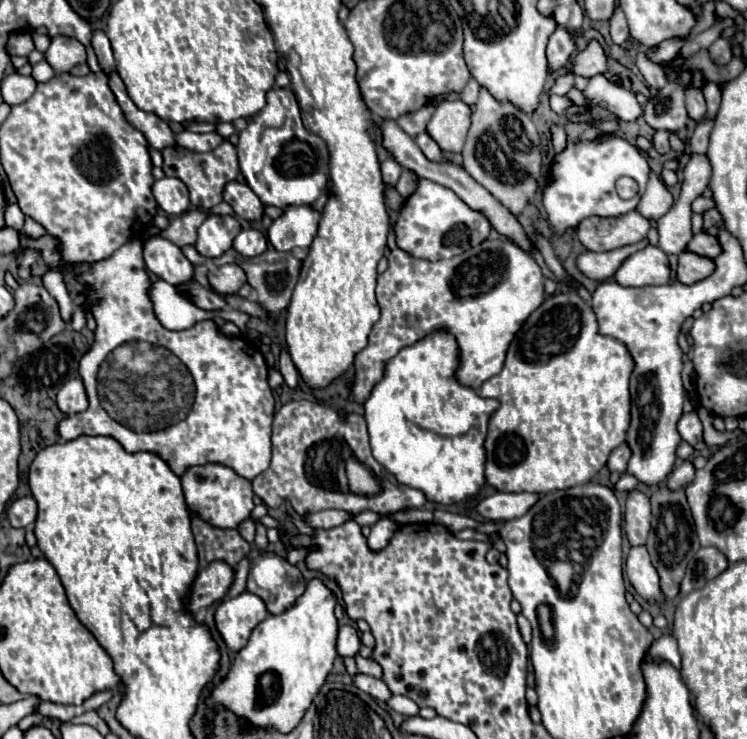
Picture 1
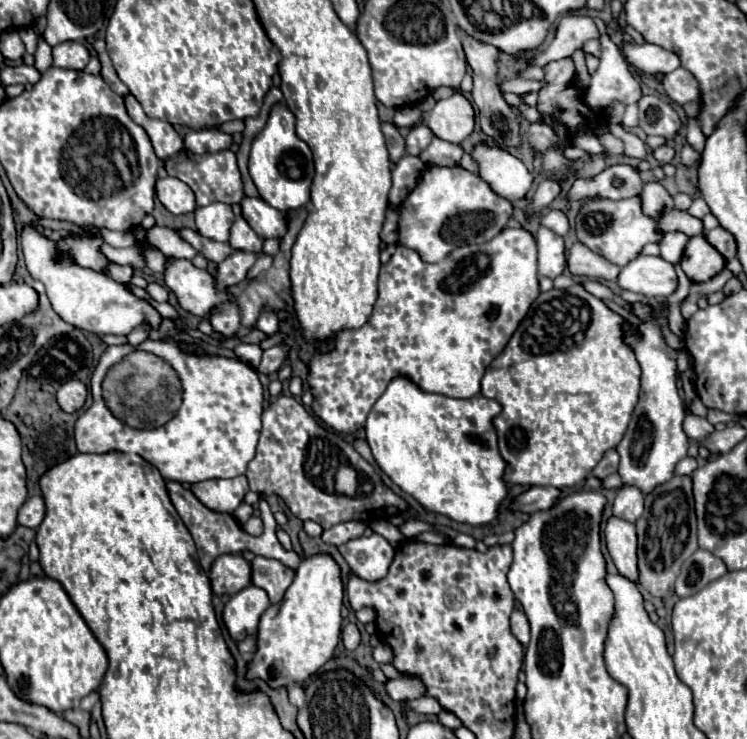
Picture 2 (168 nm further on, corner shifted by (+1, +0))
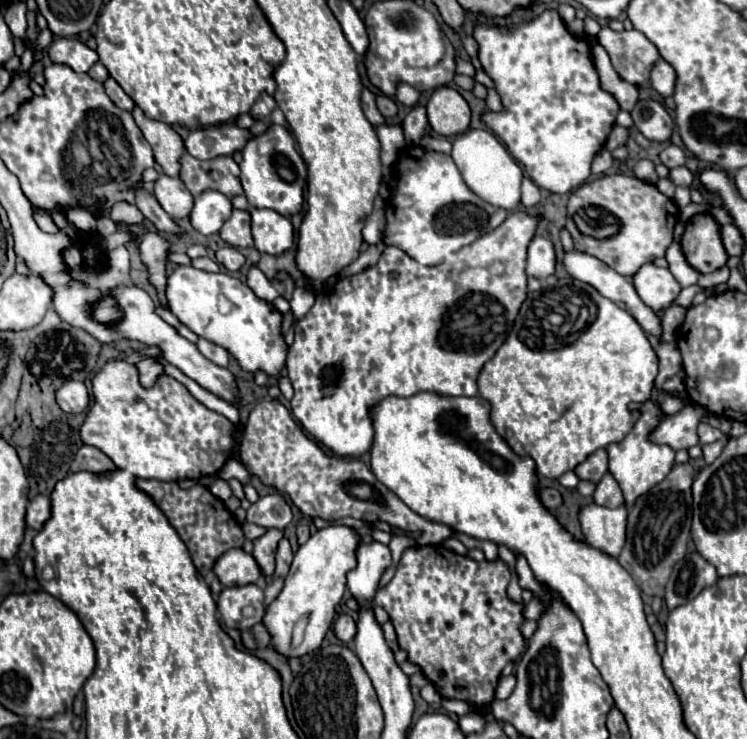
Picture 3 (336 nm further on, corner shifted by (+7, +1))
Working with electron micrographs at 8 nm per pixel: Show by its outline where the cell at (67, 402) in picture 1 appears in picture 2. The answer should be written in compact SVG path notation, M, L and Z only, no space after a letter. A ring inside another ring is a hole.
M77 379L63 383L57 391L57 403L65 413L81 411L85 401L87 401L87 387Z

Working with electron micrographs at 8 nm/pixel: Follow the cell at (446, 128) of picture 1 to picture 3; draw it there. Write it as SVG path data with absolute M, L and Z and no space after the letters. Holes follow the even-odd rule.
M441 86L427 102L427 118L437 134L457 136L469 128L471 110L457 90Z

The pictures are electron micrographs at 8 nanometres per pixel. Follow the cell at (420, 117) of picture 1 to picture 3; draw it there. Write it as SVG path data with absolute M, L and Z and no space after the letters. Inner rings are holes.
M379 94L379 96L377 96L377 110L379 110L385 118L393 118L393 116L397 114L397 104L395 104L393 98Z

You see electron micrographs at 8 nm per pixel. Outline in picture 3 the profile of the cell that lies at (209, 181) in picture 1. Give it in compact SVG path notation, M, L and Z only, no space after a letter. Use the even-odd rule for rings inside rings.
M187 152L181 158L181 180L193 196L213 188L233 198L243 194L239 180L239 166L231 156L219 156L213 160L197 160Z

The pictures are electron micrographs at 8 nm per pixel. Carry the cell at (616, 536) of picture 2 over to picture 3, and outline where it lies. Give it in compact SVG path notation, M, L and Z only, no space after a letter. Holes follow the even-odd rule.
M587 504L579 510L579 522L585 540L611 556L619 556L625 544L625 524L627 510L625 506L607 508L599 504Z

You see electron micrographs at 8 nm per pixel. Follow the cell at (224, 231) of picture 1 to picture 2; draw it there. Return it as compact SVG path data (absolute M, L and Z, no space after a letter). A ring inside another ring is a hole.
M211 203L195 209L197 231L213 241L229 241L229 229L233 225L233 211L229 205Z

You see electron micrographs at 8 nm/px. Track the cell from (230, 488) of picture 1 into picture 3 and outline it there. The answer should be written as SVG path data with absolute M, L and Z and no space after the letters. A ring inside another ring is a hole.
M217 480L217 482L213 482L211 486L209 486L209 490L213 492L213 496L217 496L219 500L223 500L223 502L227 502L229 498L231 498L231 488L229 488L229 484L225 482L225 480Z

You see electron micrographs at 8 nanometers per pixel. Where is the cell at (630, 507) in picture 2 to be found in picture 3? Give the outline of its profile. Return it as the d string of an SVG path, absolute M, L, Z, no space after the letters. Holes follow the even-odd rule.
M609 472L597 484L597 488L593 492L593 500L599 506L607 506L607 508L617 508L617 506L623 504L623 494L621 494L615 478Z

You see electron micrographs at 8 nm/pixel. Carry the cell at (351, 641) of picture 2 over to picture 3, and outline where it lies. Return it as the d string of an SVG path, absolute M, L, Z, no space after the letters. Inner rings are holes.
M341 614L335 624L333 624L333 630L335 630L335 636L341 640L341 642L351 642L355 632L357 632L357 626L355 626L355 620L349 616L349 614Z

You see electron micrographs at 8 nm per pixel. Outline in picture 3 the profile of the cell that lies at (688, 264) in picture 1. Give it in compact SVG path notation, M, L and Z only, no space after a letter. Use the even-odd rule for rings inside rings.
M709 212L695 214L687 222L681 246L687 262L701 274L709 274L725 266L729 258L721 242L721 228Z

